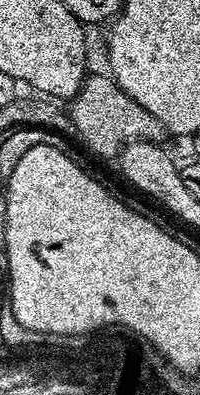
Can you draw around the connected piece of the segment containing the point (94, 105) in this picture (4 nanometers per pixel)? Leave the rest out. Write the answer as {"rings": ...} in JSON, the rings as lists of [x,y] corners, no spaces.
{"rings":[[[89,73],[81,89],[69,101],[68,115],[75,126],[78,140],[85,148],[100,158],[114,159],[133,140],[163,141],[166,131],[158,119],[153,118],[138,102],[124,94],[113,77]]]}

